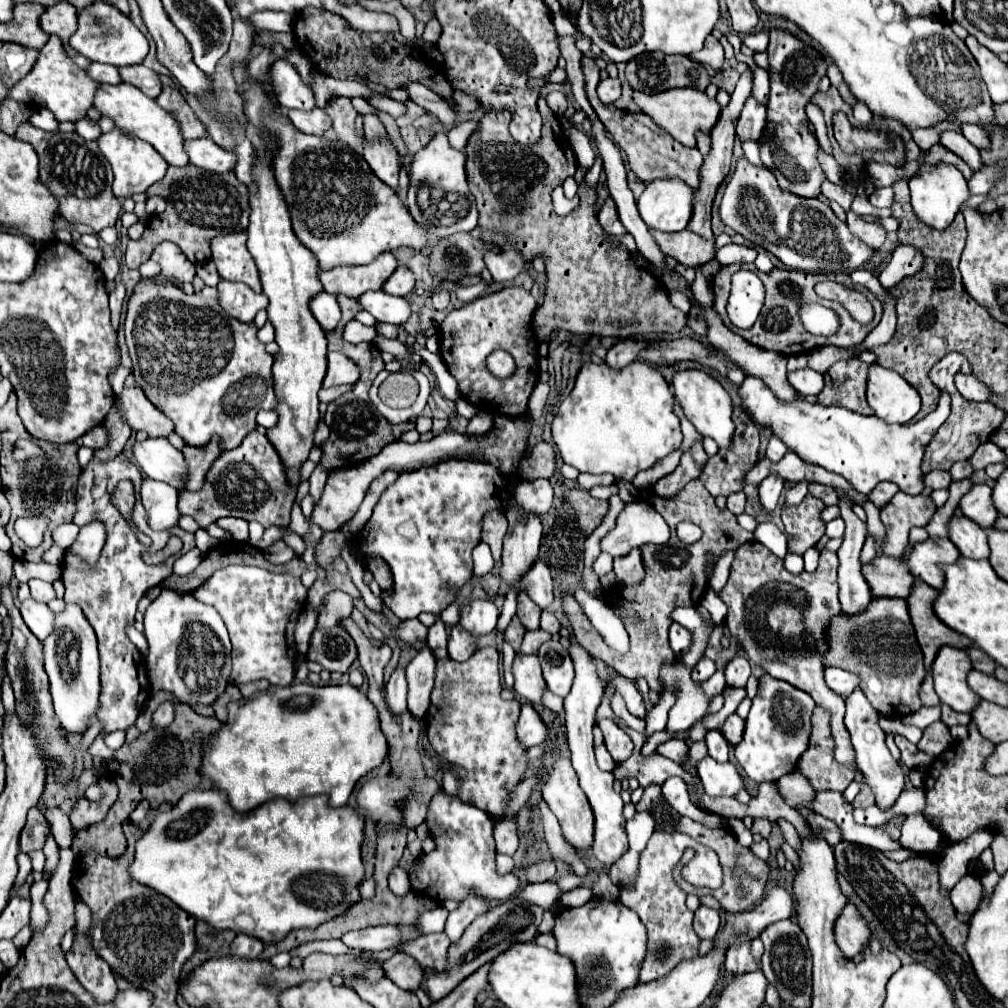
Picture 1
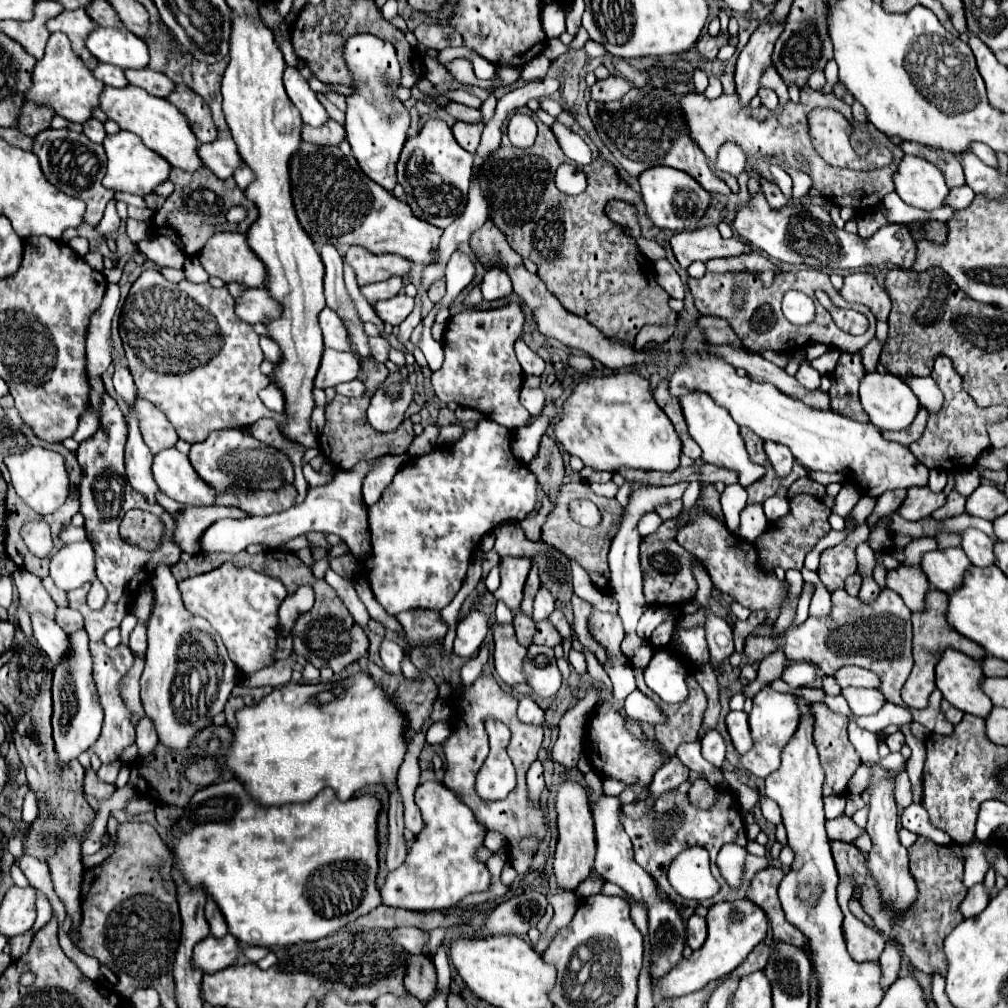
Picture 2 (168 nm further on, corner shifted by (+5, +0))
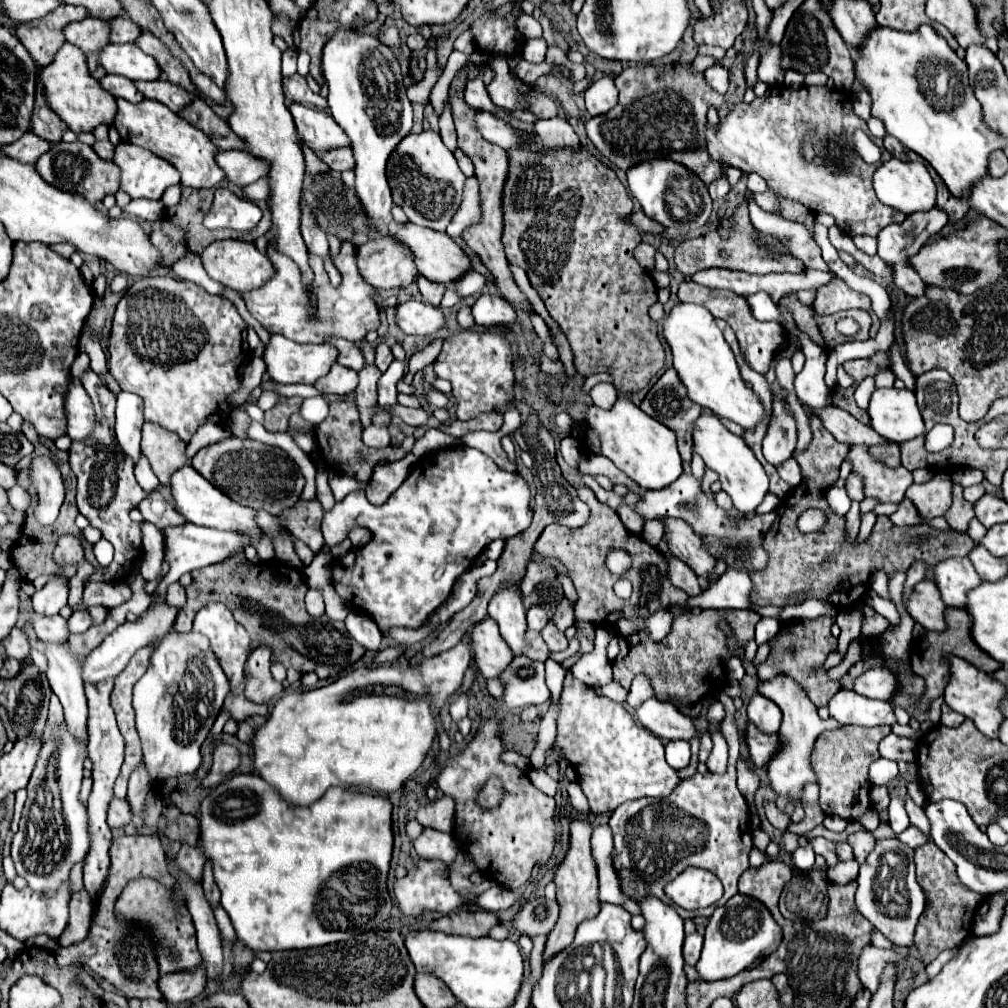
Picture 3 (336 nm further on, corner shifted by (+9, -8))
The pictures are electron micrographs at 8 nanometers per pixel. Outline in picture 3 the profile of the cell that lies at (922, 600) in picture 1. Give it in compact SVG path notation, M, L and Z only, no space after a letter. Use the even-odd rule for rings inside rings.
M948 607L944 611L944 619L946 619L946 629L940 631L940 633L930 633L926 631L922 641L918 641L918 647L916 647L916 653L912 653L912 669L916 675L920 675L926 683L926 689L918 701L918 709L922 711L928 711L930 703L938 697L942 697L944 693L944 687L946 687L946 681L948 681L948 657L946 653L952 653L952 655L958 655L966 661L970 661L974 667L978 667L980 671L986 671L986 673L994 673L1000 663L990 659L990 655L982 653L982 649L972 641L970 637L970 615L966 613L966 609L956 609L956 607Z

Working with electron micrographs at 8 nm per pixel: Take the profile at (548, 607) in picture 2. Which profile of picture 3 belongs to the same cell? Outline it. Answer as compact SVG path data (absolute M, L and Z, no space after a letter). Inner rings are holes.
M530 607L526 617L528 617L528 629L534 629L534 631L542 631L544 625L548 623L548 615L542 607Z

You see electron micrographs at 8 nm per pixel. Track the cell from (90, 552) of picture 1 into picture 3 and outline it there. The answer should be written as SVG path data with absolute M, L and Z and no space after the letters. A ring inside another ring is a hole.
M52 575L52 579L44 585L42 591L32 595L34 609L44 615L54 615L58 613L68 599L68 577L66 575Z

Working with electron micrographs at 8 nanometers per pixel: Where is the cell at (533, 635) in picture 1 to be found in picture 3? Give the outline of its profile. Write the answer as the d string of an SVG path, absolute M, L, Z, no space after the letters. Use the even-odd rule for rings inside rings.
M552 621L542 629L542 637L544 637L550 651L564 651L568 647L566 637L556 629L556 625Z

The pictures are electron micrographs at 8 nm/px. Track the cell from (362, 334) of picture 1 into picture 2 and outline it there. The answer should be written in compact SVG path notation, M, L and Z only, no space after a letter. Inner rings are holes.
M370 337L370 347L372 347L372 355L376 359L382 359L382 363L388 359L390 343L388 343L386 337Z

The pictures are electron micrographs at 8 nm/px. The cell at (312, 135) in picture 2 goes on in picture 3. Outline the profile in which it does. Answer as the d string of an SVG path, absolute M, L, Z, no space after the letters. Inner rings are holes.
M336 147L334 151L318 151L318 157L324 159L324 163L332 171L344 171L344 169L354 169L354 157L350 147Z

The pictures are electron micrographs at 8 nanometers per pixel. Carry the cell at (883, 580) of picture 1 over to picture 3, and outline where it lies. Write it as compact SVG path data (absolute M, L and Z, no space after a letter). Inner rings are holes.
M928 579L920 581L914 587L914 591L910 593L910 597L906 601L906 609L914 617L914 621L920 623L924 629L928 629L928 631L946 629L944 615L942 615L946 605L942 603L934 581L928 581Z

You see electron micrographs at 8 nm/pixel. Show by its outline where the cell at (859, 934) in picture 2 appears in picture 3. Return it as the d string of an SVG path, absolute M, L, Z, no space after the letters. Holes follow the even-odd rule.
M874 945L862 947L862 953L858 957L858 977L866 989L872 993L878 987L878 979L882 975L882 969L886 963L896 963L898 973L904 969L904 957L896 951L886 951L886 949L876 949Z

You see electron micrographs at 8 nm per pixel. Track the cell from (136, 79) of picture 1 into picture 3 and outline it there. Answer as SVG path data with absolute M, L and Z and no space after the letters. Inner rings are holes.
M154 79L154 81L134 81L134 85L138 87L138 91L142 91L142 95L146 99L154 99L164 103L166 107L170 107L174 113L178 113L182 107L190 105L192 95L184 89L178 87L174 83L168 83L164 79Z

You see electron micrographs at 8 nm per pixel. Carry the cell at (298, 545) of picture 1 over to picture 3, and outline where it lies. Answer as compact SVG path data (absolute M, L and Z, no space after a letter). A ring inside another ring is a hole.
M308 589L306 607L308 607L308 613L314 615L314 617L324 615L324 599L322 599L322 591L320 589Z

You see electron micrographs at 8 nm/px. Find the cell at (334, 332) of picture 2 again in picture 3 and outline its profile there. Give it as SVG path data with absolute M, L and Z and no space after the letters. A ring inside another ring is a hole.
M328 335L324 341L334 343L334 347L338 347L338 359L336 361L340 365L356 369L356 371L360 371L364 367L364 357L362 357L362 353L358 351L358 347L352 341L338 339L338 337L332 337L332 335Z

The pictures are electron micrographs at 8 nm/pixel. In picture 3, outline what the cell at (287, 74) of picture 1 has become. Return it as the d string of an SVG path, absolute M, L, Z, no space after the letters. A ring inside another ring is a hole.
M292 103L290 113L296 123L298 137L316 151L332 149L332 147L344 147L350 145L350 139L342 131L342 127L326 113L318 109L306 109L300 103Z

